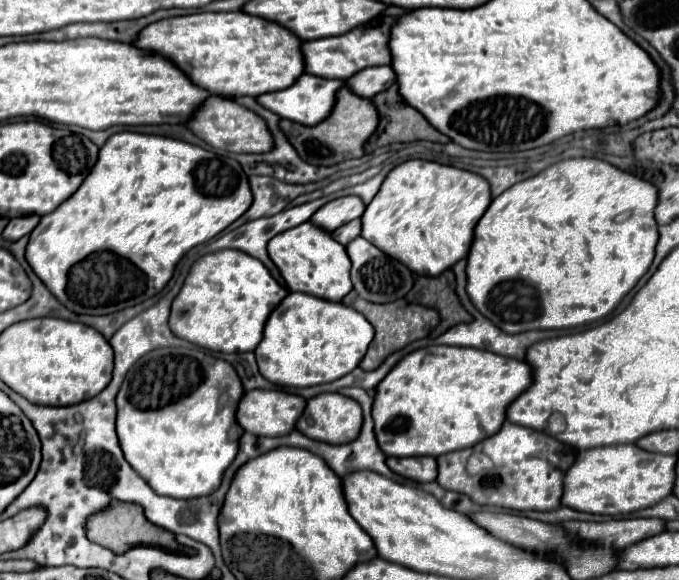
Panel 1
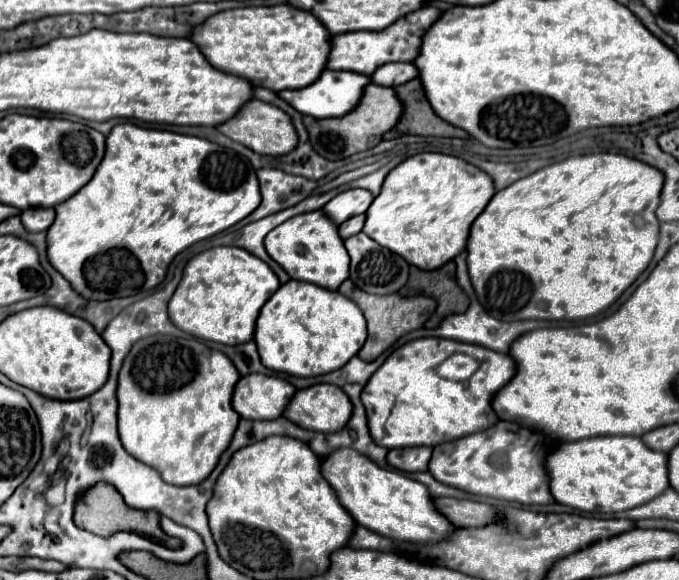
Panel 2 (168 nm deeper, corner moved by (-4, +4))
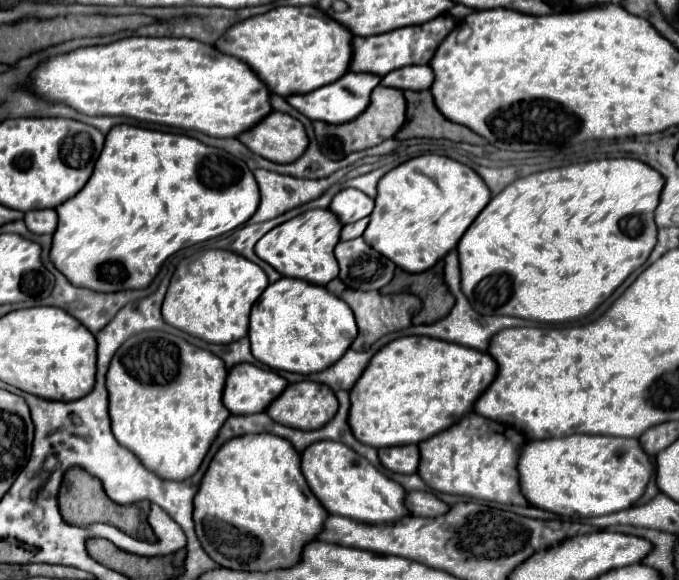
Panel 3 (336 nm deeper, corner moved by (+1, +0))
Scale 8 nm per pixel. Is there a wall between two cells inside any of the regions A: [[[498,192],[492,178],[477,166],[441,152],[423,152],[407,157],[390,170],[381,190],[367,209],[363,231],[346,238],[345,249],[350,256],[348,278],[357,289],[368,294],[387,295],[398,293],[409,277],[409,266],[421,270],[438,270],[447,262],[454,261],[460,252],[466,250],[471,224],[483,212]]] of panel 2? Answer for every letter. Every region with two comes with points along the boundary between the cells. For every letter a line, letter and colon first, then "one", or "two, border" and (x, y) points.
A: two, border (362, 231), (381, 245), (400, 255), (410, 264)

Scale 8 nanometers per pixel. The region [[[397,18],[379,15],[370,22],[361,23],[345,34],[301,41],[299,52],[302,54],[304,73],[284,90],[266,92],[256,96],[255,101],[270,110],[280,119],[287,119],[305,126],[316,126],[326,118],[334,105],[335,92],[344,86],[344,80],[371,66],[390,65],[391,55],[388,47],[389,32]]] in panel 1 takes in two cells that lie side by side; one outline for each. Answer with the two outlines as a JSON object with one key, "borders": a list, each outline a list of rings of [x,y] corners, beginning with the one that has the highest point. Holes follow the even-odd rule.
{"borders":[[[[379,15],[370,22],[353,27],[345,34],[301,41],[299,52],[302,54],[304,73],[313,74],[313,77],[326,78],[326,80],[344,81],[368,67],[390,65],[389,32],[396,19],[391,16]]],[[[302,73],[288,88],[266,92],[256,96],[255,101],[263,108],[275,113],[280,119],[287,119],[308,127],[316,126],[330,113],[334,105],[335,92],[342,86],[344,81],[326,80],[326,78],[313,77],[313,74]]]]}

